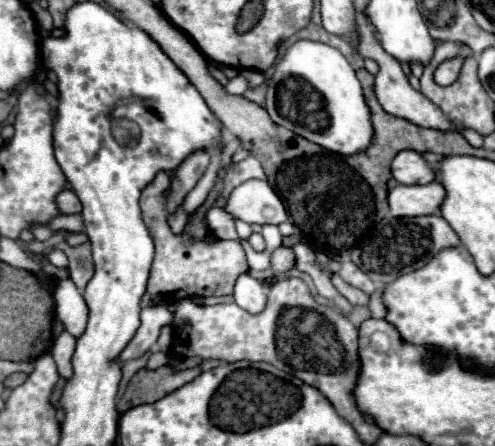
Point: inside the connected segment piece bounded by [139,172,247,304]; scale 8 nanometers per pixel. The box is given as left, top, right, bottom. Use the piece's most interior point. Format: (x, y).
(189, 268)

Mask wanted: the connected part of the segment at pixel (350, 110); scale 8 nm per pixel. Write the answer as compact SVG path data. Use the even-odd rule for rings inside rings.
M299 40L287 50L269 80L265 110L275 124L335 154L359 154L373 142L371 112L355 70L339 50L323 42Z

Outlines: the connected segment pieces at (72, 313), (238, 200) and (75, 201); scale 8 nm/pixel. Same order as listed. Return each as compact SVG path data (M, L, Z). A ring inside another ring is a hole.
M69 280L61 282L55 290L55 318L75 338L79 338L85 332L87 304L81 296L77 296L77 290Z
M247 180L235 188L225 208L247 224L287 222L287 210L267 180Z
M61 190L57 194L57 198L55 198L55 204L57 204L57 208L59 208L61 214L79 214L81 212L79 198L71 190Z

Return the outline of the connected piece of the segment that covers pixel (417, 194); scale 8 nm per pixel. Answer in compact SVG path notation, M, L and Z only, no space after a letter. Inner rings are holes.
M441 182L425 186L395 186L389 192L389 206L393 216L429 216L437 214L445 200L445 188Z

